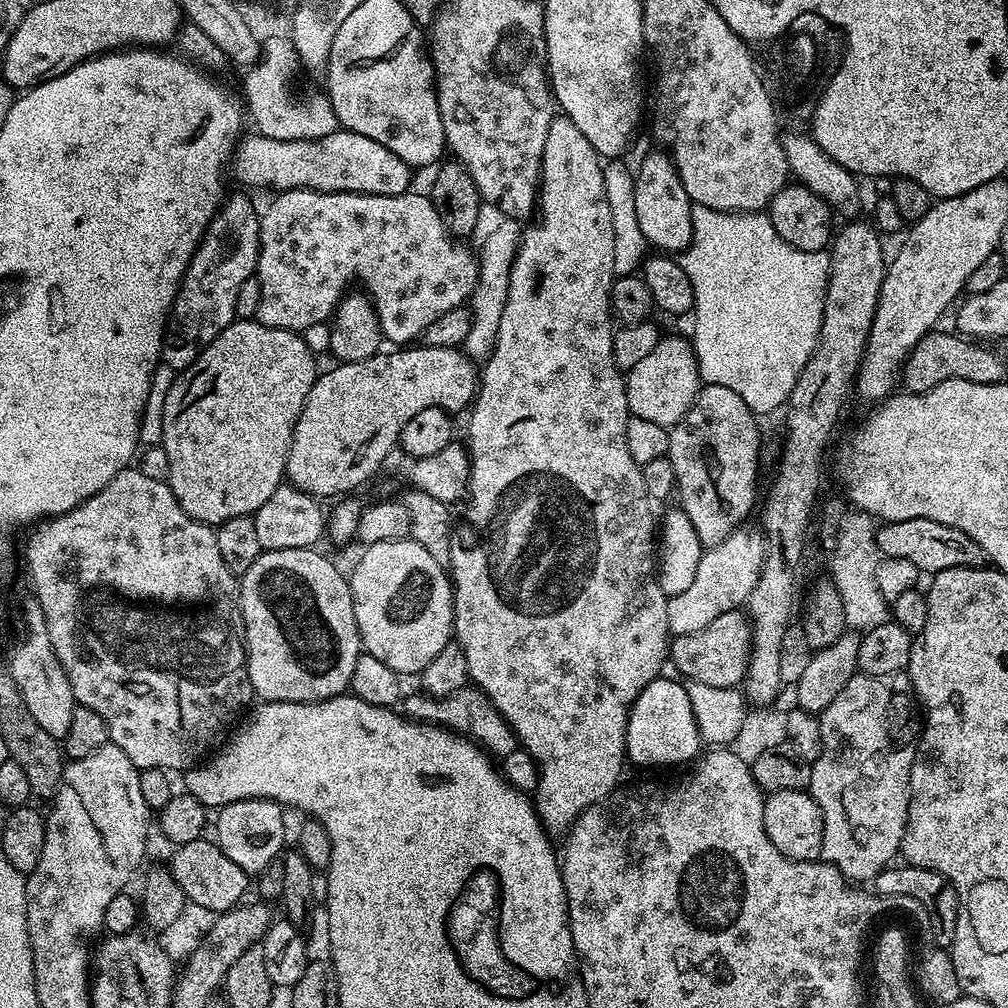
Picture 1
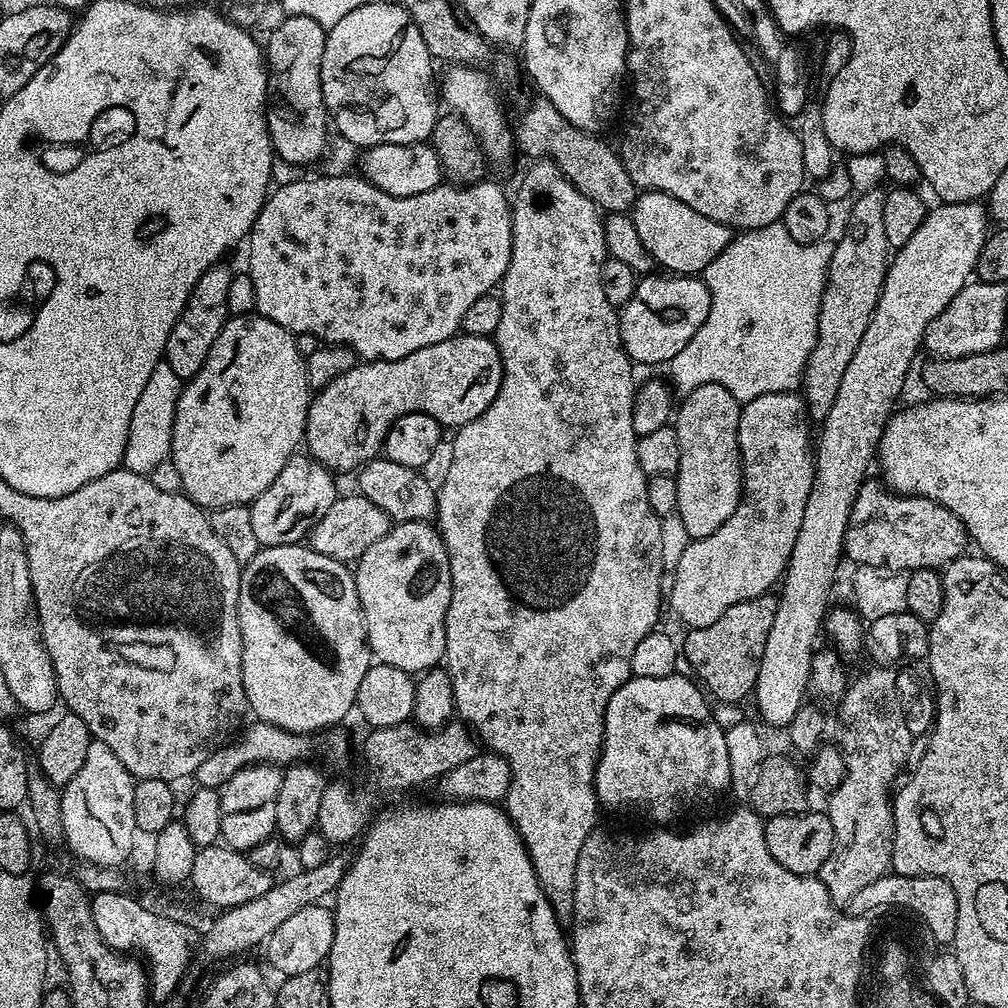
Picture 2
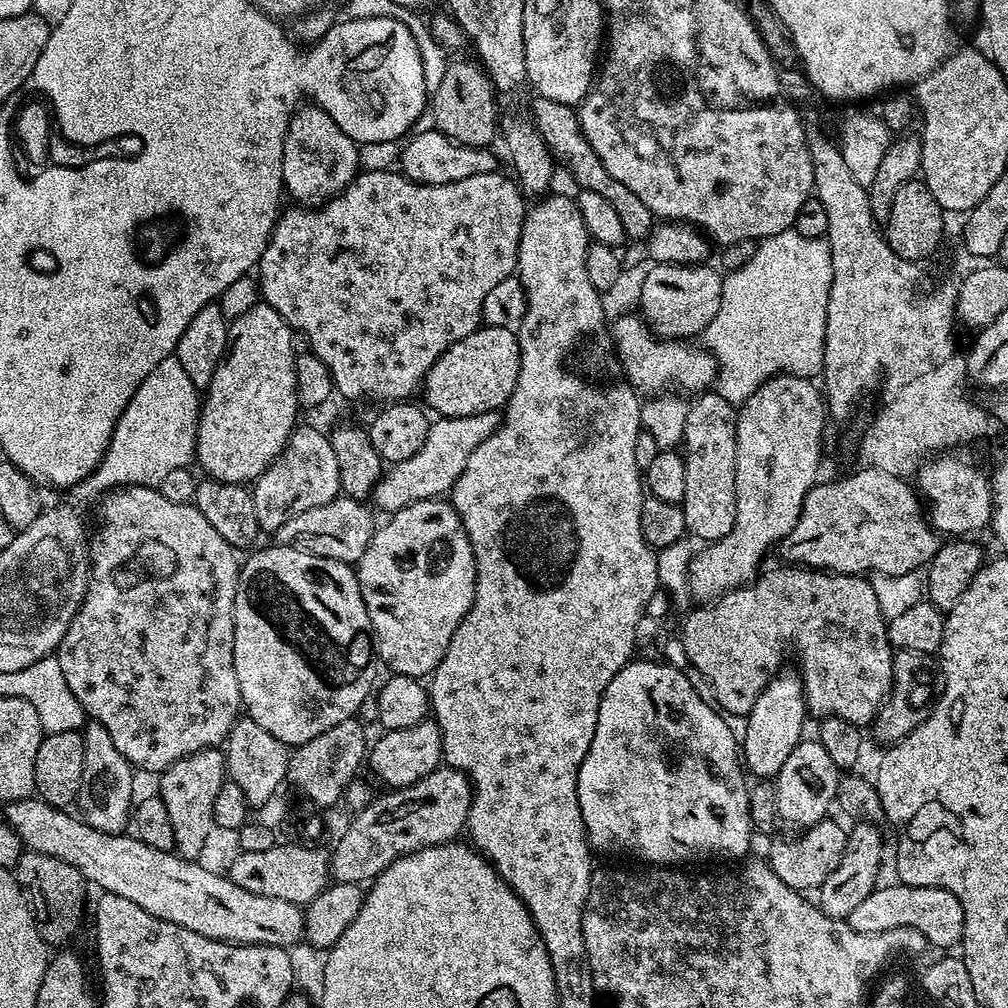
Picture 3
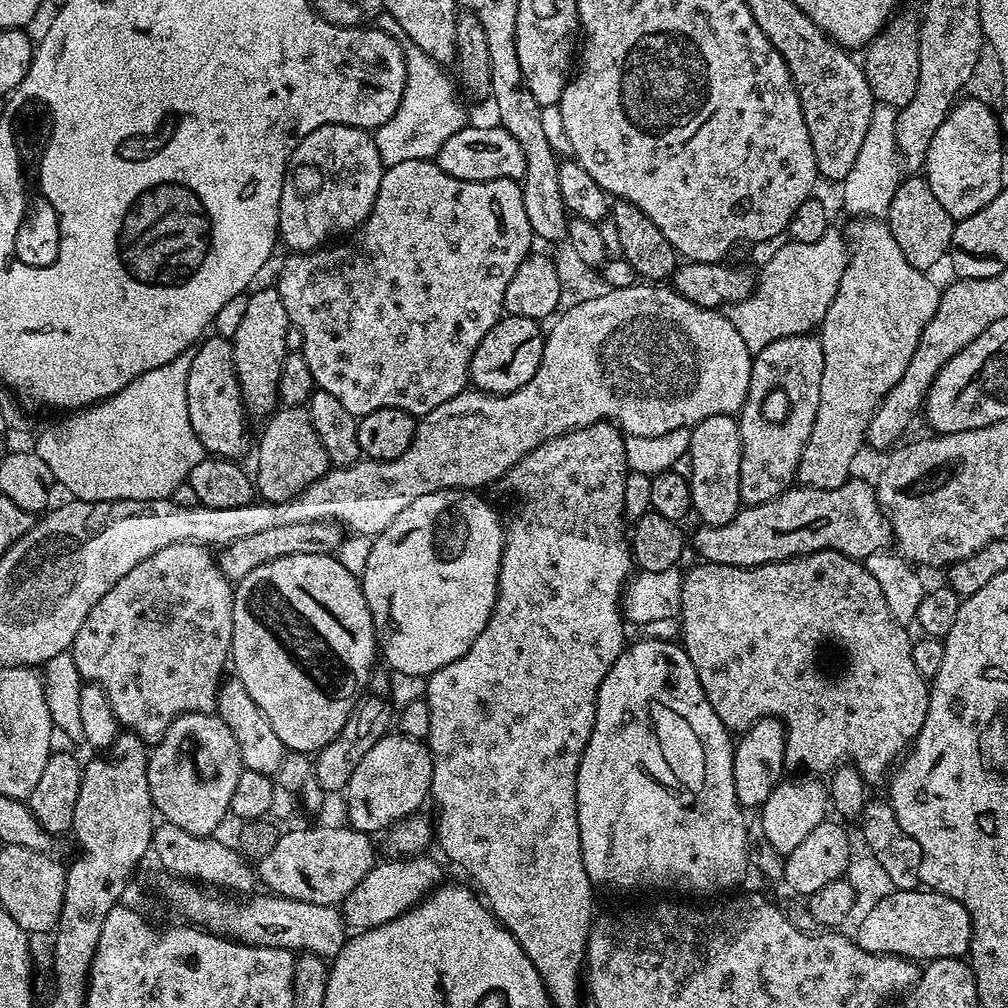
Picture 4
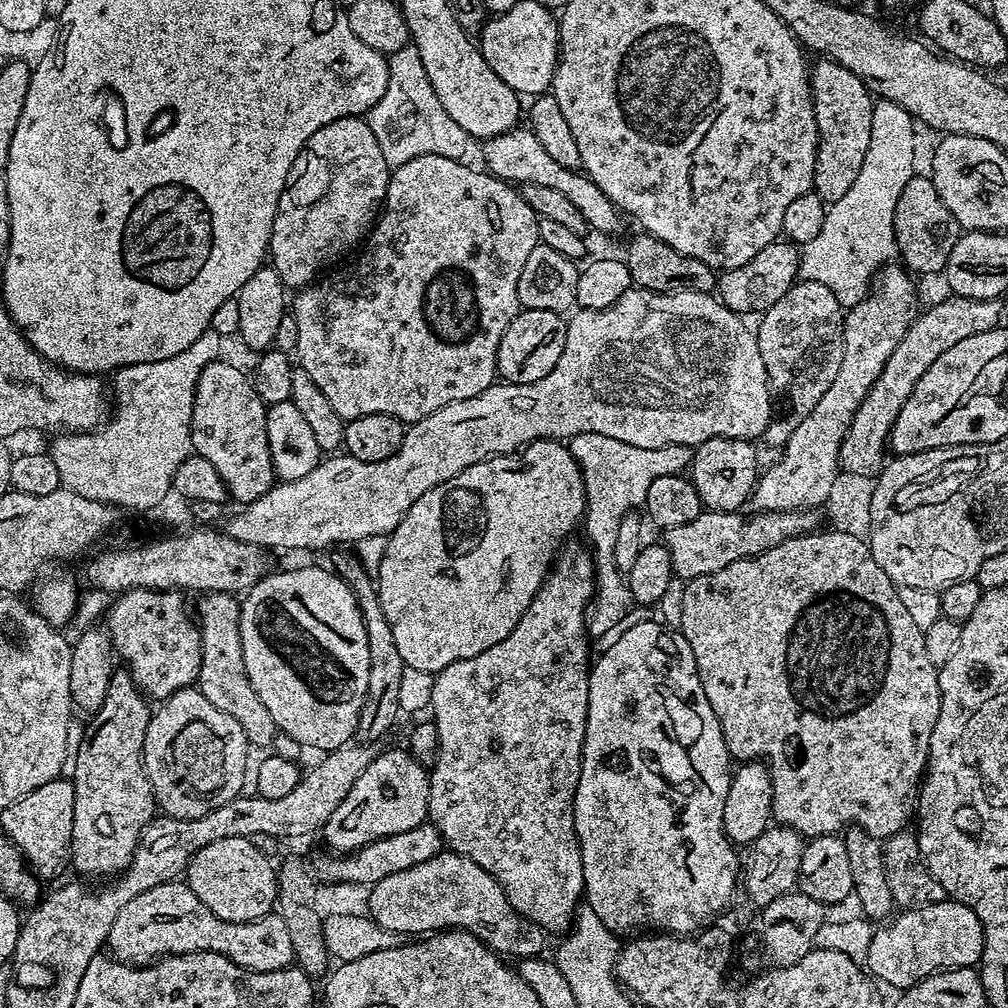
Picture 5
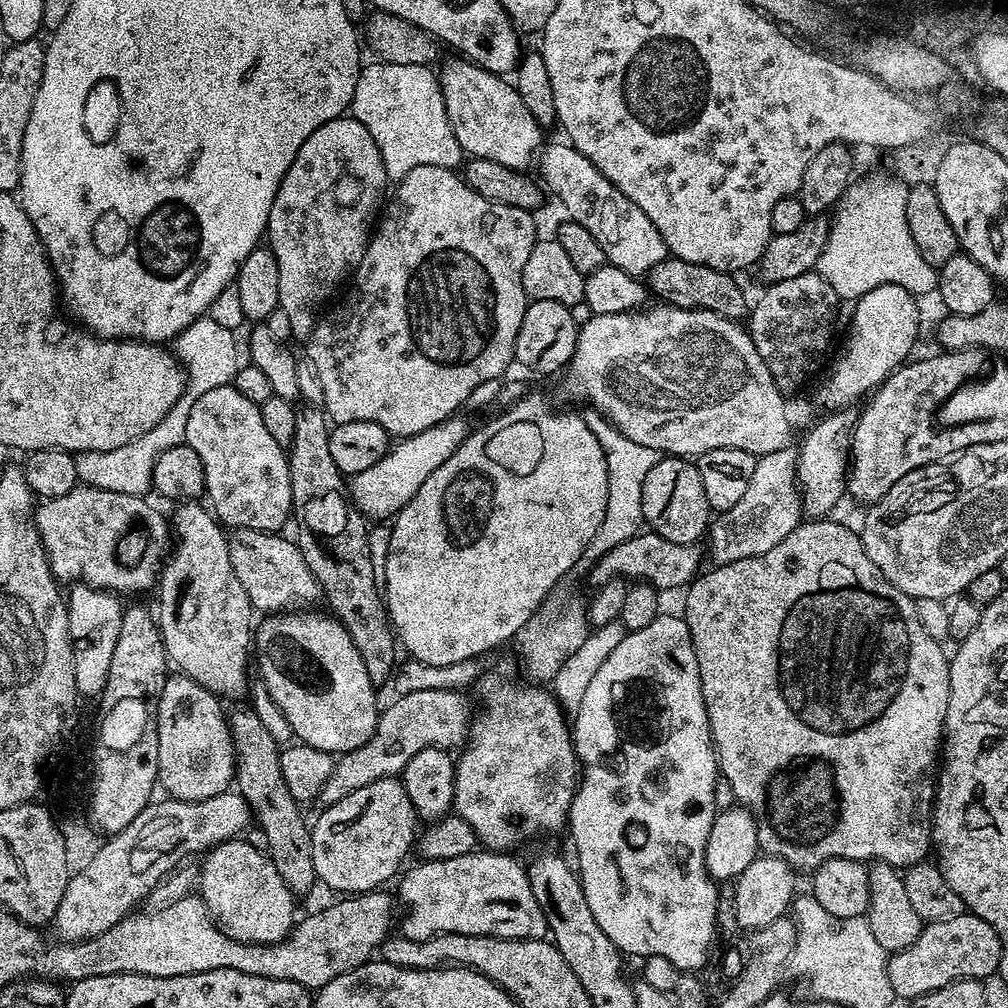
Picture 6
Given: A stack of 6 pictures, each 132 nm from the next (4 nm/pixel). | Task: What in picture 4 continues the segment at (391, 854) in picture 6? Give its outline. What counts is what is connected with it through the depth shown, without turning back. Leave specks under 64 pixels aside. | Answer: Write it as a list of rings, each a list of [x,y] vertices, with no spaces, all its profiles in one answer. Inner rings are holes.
[[[399,734],[386,735],[370,746],[354,774],[350,774],[346,789],[347,823],[359,832],[383,833],[400,820],[421,811],[431,791],[432,753],[428,751],[427,743]]]

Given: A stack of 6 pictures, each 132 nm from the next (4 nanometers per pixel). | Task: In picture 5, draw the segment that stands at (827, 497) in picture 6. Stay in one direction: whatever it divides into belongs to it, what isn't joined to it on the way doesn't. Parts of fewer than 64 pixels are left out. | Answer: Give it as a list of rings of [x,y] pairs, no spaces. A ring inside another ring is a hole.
[[[945,295],[945,300],[937,302],[933,308],[919,313],[916,321],[906,330],[902,342],[894,346],[894,354],[890,354],[890,362],[878,374],[878,382],[870,386],[870,394],[862,398],[862,406],[854,414],[850,426],[844,435],[840,447],[840,467],[850,474],[879,476],[890,445],[888,436],[892,433],[894,422],[898,418],[898,410],[906,406],[906,398],[914,394],[914,386],[918,386],[918,378],[934,366],[934,358],[946,354],[950,346],[962,342],[962,338],[974,338],[974,334],[982,334],[991,328],[1001,327],[1003,303],[1000,300],[979,300],[978,298],[962,298],[961,296]]]

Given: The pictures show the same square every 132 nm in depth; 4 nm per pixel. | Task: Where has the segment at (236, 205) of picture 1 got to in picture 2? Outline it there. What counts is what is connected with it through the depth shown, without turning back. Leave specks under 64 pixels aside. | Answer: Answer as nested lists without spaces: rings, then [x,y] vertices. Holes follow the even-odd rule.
[[[213,266],[204,271],[202,278],[198,278],[194,290],[188,296],[178,322],[174,322],[174,330],[170,330],[170,338],[164,347],[163,363],[168,364],[170,370],[174,370],[174,374],[178,374],[182,382],[192,380],[194,374],[202,370],[202,362],[206,362],[210,346],[214,346],[218,334],[222,334],[222,326],[228,321],[226,294],[230,290],[234,272],[233,269],[224,267]]]

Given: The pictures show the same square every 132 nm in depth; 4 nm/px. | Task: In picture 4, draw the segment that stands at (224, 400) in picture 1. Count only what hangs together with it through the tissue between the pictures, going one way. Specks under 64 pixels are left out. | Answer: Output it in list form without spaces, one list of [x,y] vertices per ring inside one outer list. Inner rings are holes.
[[[275,286],[258,288],[248,296],[246,315],[238,326],[238,334],[234,334],[230,339],[244,407],[253,417],[264,418],[275,412],[278,407],[276,391],[282,374],[282,362],[289,353],[286,346],[286,330],[289,323],[286,306],[282,306],[282,298]]]

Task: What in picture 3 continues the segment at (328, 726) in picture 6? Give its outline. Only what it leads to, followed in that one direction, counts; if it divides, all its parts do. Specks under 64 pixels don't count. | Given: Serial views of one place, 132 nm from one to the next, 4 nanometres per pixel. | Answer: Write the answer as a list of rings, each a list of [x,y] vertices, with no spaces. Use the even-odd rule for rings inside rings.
[[[271,547],[264,548],[261,552],[253,551],[251,553],[253,556],[248,561],[245,559],[240,565],[240,577],[234,598],[234,674],[238,674],[240,702],[247,719],[258,722],[258,726],[262,726],[262,730],[267,730],[269,734],[274,734],[278,742],[299,746],[310,742],[310,738],[318,738],[318,734],[330,730],[330,726],[338,726],[338,722],[353,719],[357,715],[356,711],[363,706],[364,699],[368,695],[368,699],[373,695],[374,685],[377,683],[374,637],[371,633],[372,623],[368,617],[366,602],[362,598],[360,580],[356,576],[353,565],[343,564],[334,558],[315,556],[297,548]]]

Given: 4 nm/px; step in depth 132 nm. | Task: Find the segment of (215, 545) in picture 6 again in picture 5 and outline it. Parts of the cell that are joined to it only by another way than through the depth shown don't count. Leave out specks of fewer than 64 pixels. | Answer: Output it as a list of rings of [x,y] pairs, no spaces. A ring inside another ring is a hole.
[[[205,592],[199,597],[200,605],[195,605],[194,612],[198,617],[202,662],[200,663],[200,693],[218,710],[235,718],[238,726],[246,734],[249,745],[271,745],[278,729],[270,710],[262,706],[262,698],[254,694],[250,678],[246,678],[246,662],[242,660],[242,630],[240,629],[240,600],[231,592]],[[200,615],[200,616],[199,616]]]

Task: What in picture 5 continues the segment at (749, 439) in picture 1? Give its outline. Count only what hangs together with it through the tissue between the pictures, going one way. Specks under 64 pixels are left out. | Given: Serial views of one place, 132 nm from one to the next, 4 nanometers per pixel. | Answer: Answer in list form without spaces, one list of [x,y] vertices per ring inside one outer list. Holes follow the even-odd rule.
[[[710,438],[706,442],[695,445],[692,454],[692,467],[690,479],[692,485],[698,490],[700,503],[709,512],[740,512],[743,504],[749,503],[752,489],[756,487],[758,468],[756,472],[756,447],[755,443],[734,438]]]

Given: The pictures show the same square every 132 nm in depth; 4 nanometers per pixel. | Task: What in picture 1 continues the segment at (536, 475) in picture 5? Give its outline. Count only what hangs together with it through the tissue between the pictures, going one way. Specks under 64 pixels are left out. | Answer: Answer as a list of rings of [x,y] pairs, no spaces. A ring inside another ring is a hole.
[[[414,539],[395,540],[394,542],[378,542],[377,544],[367,545],[363,549],[364,553],[360,556],[360,561],[356,564],[356,569],[350,572],[350,583],[352,586],[352,601],[354,602],[354,618],[358,622],[358,634],[363,651],[369,656],[386,662],[390,670],[401,674],[407,672],[423,673],[424,667],[438,655],[438,650],[446,647],[454,636],[454,621],[452,619],[452,582],[445,565],[434,562],[434,558],[427,552],[426,546],[418,546]]]

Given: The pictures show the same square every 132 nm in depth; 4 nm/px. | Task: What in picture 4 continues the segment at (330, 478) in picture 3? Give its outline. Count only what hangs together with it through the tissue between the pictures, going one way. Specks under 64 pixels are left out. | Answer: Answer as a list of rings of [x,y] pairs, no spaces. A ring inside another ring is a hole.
[[[277,407],[267,417],[268,425],[260,436],[260,445],[255,445],[256,472],[254,471],[254,488],[261,501],[269,504],[281,504],[302,494],[318,478],[330,471],[326,446],[318,439],[314,426],[308,417],[307,407]]]

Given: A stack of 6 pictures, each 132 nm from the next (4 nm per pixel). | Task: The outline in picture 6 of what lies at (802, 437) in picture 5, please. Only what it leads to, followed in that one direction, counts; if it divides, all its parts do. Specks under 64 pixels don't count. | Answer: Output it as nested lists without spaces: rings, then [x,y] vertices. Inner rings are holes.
[[[789,446],[757,459],[754,478],[750,478],[746,494],[742,494],[733,508],[719,513],[711,521],[706,541],[716,564],[742,562],[742,558],[766,554],[766,550],[774,550],[774,546],[778,546],[786,534],[802,523],[800,485],[796,483],[797,457],[797,449]]]

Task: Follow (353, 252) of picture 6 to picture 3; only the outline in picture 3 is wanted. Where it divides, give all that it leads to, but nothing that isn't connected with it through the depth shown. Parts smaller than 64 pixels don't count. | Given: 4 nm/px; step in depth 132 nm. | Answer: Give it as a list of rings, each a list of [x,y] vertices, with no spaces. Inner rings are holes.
[[[318,106],[304,107],[297,107],[288,123],[280,177],[284,180],[284,192],[292,195],[297,205],[319,206],[334,198],[361,171],[360,149],[328,112]]]

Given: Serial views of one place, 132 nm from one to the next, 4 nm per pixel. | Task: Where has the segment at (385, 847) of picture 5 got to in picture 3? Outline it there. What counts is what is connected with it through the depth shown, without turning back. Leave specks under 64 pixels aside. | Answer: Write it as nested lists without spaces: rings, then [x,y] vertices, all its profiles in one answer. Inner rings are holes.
[[[278,842],[270,850],[237,851],[232,865],[226,868],[226,874],[235,884],[242,886],[242,890],[250,890],[250,894],[286,898],[286,902],[306,906],[314,898],[318,898],[318,894],[330,883],[330,856],[325,849],[323,852],[320,848],[312,848],[316,846],[297,843]]]

